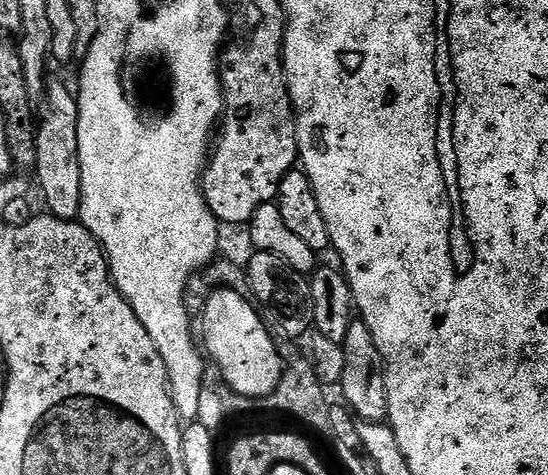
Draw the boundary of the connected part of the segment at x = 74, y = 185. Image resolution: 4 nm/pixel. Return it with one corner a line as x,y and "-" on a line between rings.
64,81
47,82
47,96
42,102
44,114
39,114
36,131
36,168
34,176
40,180
47,212
63,221
80,216
82,199
82,171
78,159
78,111
81,102
72,98
72,89

